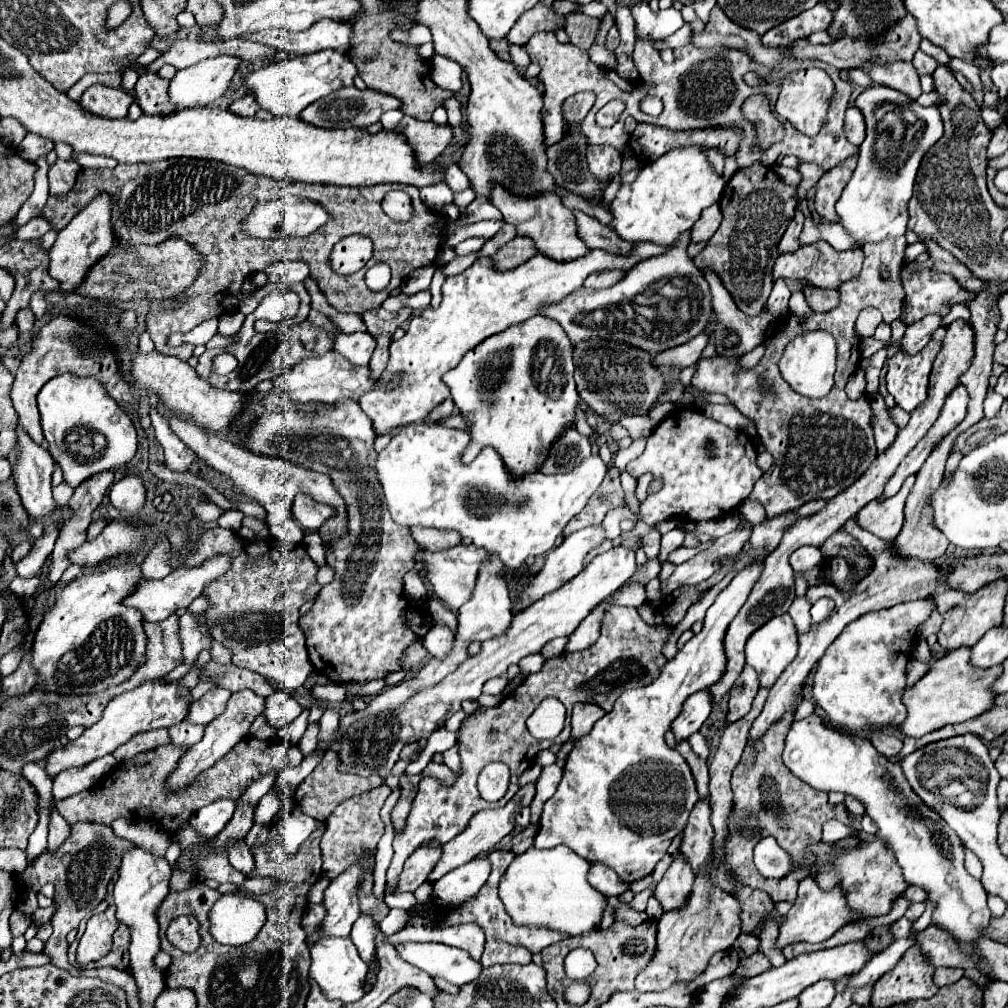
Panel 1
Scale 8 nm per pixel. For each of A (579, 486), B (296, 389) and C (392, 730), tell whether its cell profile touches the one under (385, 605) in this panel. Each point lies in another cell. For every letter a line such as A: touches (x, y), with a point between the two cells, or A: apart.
A: touches (384, 496)
B: touches (345, 396)
C: apart

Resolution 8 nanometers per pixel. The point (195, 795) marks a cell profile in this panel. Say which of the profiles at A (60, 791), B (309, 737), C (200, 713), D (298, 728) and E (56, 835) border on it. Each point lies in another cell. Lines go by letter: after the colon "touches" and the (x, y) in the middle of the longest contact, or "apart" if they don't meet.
A: touches (87, 789)
B: touches (300, 751)
C: apart
D: touches (285, 743)
E: touches (60, 814)

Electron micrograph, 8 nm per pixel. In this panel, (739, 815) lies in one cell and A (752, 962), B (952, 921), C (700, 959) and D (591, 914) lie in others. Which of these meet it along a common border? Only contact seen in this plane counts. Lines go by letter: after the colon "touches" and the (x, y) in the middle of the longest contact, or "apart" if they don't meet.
A: apart
B: touches (791, 771)
C: touches (718, 886)
D: apart

